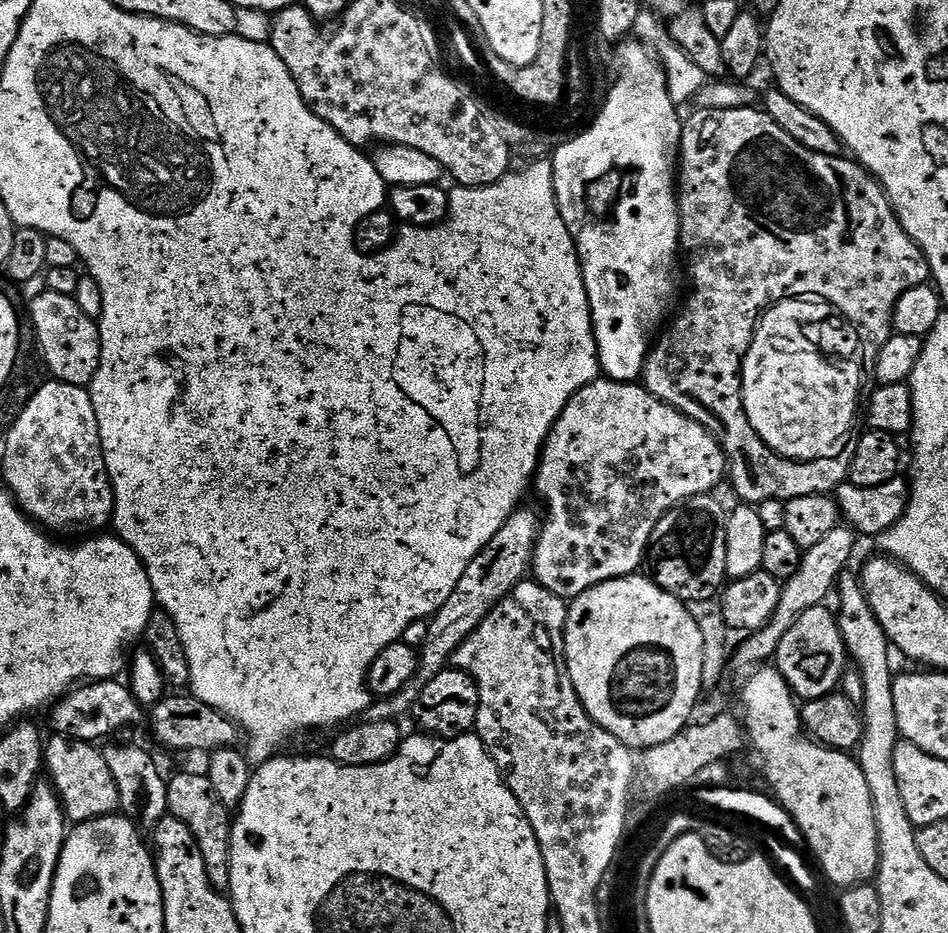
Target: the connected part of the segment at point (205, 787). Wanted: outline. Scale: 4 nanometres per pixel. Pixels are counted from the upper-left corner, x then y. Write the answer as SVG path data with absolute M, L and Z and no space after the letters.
M203 771L180 772L173 780L167 781L168 812L177 816L194 834L198 850L202 850L202 862L206 862L206 874L218 890L227 889L230 882L230 838L232 837L232 820L230 812L224 808L211 785L211 778Z

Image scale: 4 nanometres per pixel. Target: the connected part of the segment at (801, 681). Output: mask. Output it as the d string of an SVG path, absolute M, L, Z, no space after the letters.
M816 605L800 613L799 619L790 630L784 632L782 642L779 643L776 651L774 662L779 672L786 678L793 693L803 701L817 700L820 697L831 695L844 672L845 666L848 666L847 648L844 639L842 638L839 621L827 609L827 605Z

